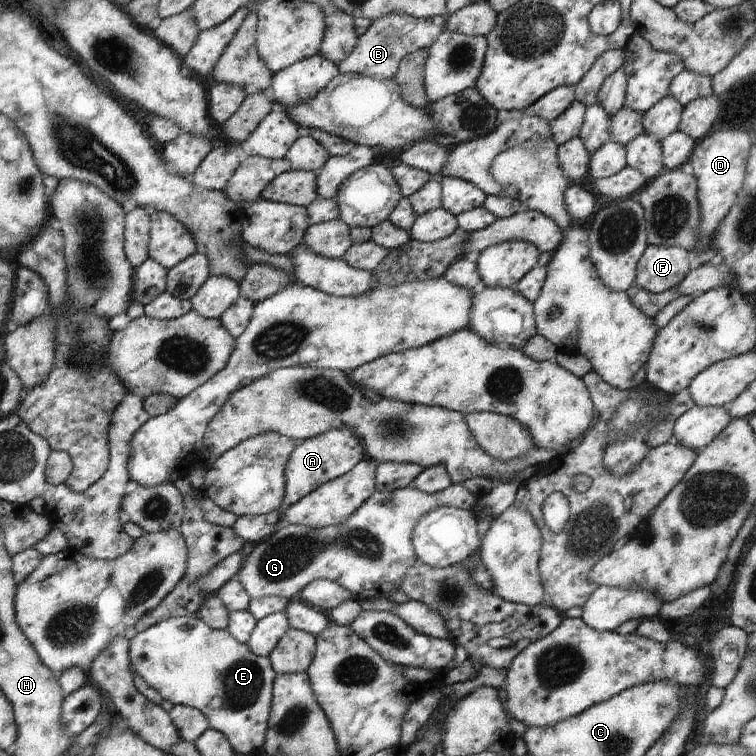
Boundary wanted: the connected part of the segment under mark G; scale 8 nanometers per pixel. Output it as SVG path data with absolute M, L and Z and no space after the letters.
M451 484L442 492L428 494L414 488L413 485L398 490L374 491L374 494L362 504L350 518L342 524L322 528L283 524L270 538L260 542L250 556L243 561L242 570L237 579L253 598L277 596L290 599L302 592L307 584L316 579L330 579L352 592L355 599L361 601L376 600L376 598L389 599L392 592L400 590L406 572L419 561L412 544L412 532L418 520L428 512L440 506L453 506L462 510L472 511L477 504L478 496L470 492L464 485Z

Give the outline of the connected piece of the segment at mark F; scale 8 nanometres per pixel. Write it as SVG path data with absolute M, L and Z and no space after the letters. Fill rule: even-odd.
M648 245L638 261L635 284L653 293L677 288L691 270L689 254L680 247Z

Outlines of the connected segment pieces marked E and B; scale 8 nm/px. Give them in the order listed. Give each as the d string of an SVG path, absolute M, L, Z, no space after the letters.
M196 615L163 620L129 639L129 659L134 673L142 677L150 688L174 705L198 709L208 719L210 729L226 736L235 753L250 754L260 750L265 742L274 672L269 657L256 656L247 644L238 642L227 630L210 628Z
M390 14L375 19L370 28L358 37L358 44L346 60L337 65L342 74L358 74L376 79L394 79L399 62L410 53L430 48L442 32L446 30L446 17L436 16L428 19L414 18L406 14Z

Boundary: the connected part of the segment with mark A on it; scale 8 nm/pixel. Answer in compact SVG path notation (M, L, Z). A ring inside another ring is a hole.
M338 428L338 430L329 430L320 436L314 438L297 441L292 456L286 464L285 470L285 494L279 511L294 506L298 500L302 500L304 496L308 496L310 492L314 492L315 488L330 482L332 479L338 478L346 474L356 463L366 458L364 454L363 442L354 434L351 428Z

